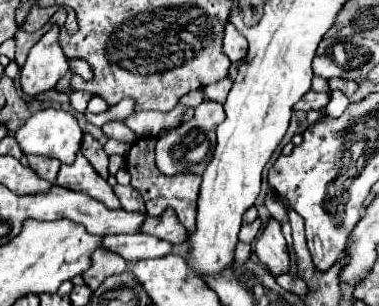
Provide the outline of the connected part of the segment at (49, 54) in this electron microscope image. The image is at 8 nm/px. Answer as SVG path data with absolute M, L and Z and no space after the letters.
M52 27L30 51L26 65L20 71L20 87L26 95L36 97L54 89L66 75L68 61L58 45L58 27Z

